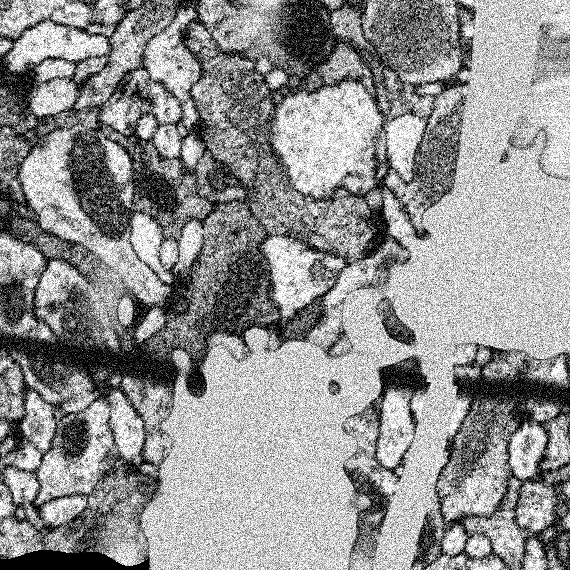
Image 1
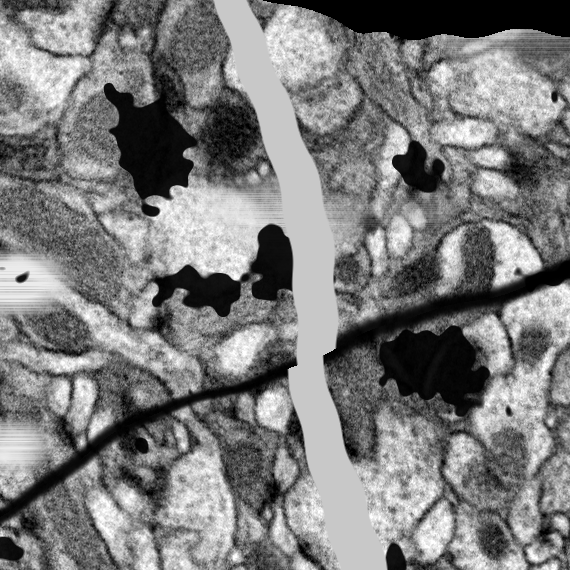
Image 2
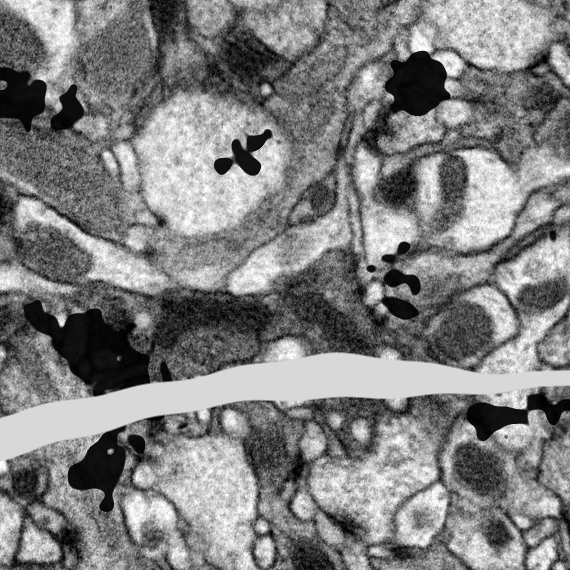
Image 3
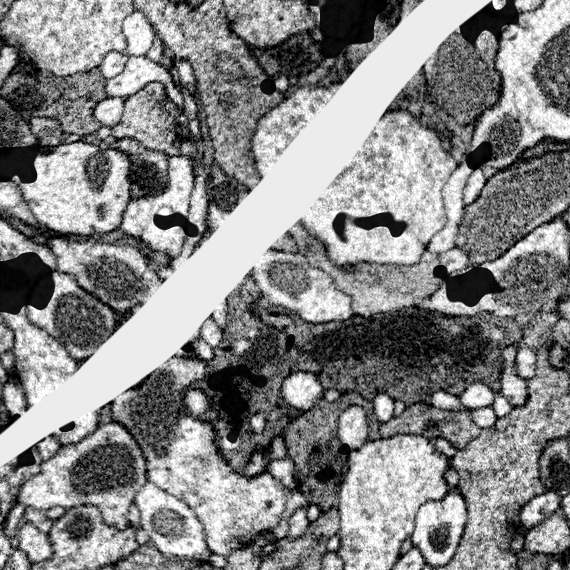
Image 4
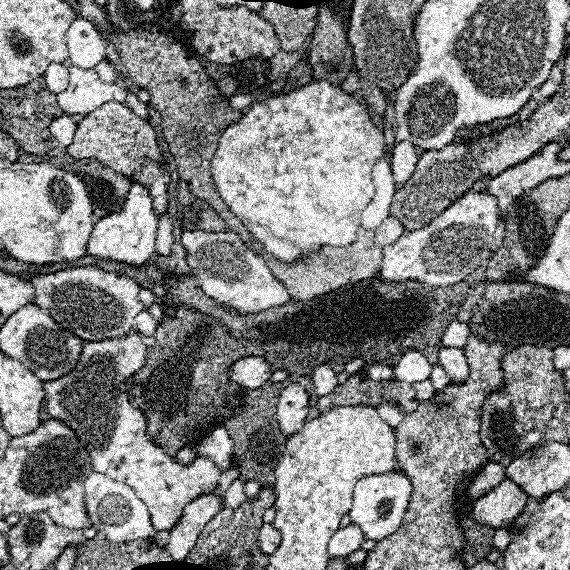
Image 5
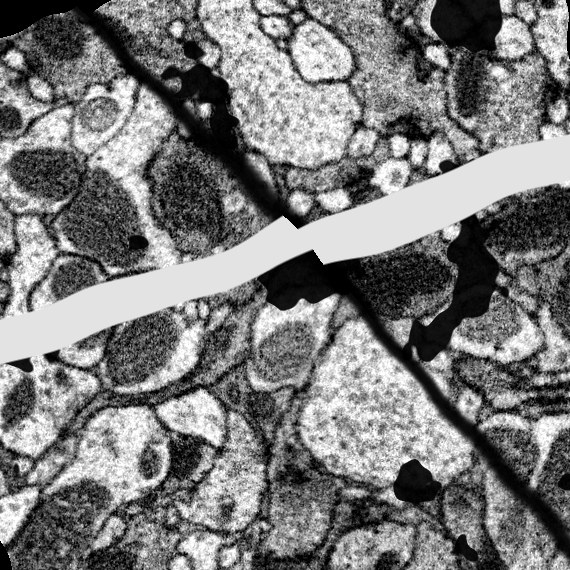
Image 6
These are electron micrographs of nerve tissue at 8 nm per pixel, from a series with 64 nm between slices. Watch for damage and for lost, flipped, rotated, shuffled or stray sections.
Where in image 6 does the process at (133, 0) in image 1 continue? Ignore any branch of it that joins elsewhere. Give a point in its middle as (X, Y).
(228, 555)

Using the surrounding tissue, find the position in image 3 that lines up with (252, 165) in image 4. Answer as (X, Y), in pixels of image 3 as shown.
(297, 173)

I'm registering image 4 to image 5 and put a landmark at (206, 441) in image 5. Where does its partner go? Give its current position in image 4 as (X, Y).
(269, 465)

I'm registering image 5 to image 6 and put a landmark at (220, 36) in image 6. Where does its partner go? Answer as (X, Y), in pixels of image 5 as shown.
(284, 552)

